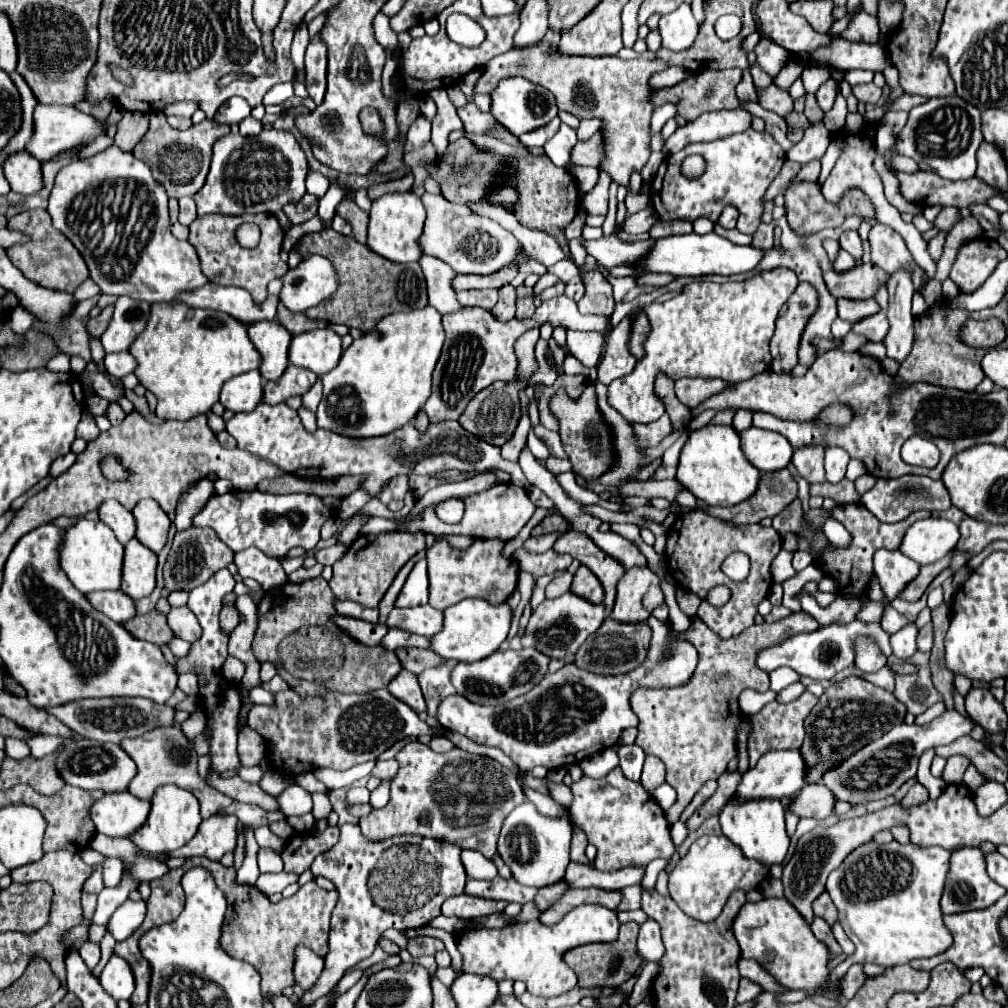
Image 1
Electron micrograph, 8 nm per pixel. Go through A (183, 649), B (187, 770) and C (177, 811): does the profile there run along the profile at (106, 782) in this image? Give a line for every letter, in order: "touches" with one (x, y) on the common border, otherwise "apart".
A: apart
B: touches (133, 762)
C: apart

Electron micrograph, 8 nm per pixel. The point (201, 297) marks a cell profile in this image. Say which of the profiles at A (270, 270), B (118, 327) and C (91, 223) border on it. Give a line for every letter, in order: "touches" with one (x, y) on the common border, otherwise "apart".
A: touches (241, 288)
B: apart
C: touches (192, 290)

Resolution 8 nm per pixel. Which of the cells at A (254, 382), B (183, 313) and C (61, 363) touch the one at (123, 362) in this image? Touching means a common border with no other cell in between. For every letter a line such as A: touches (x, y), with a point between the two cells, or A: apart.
A: apart
B: touches (135, 360)
C: apart

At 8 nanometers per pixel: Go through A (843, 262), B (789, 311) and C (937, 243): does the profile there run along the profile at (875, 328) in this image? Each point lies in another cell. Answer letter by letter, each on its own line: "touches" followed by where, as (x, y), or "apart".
A: apart
B: apart
C: apart

